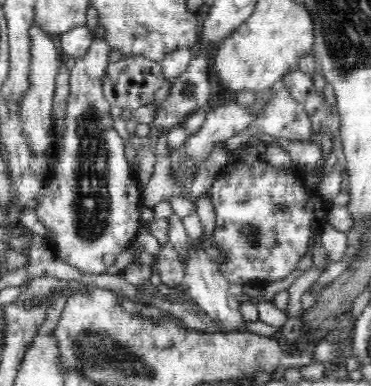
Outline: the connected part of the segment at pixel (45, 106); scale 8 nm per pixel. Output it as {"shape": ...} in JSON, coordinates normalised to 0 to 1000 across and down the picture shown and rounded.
{"shape":[[[94,54],[78,73],[78,96],[84,104],[81,140],[86,148],[81,158],[84,215],[54,262],[51,311],[57,311],[57,339],[67,347],[67,370],[78,373],[78,389],[89,389],[89,399],[105,404],[119,402],[146,363],[137,282],[143,282],[148,202],[170,153],[159,142],[154,109],[137,101],[137,88],[111,78]]]}

